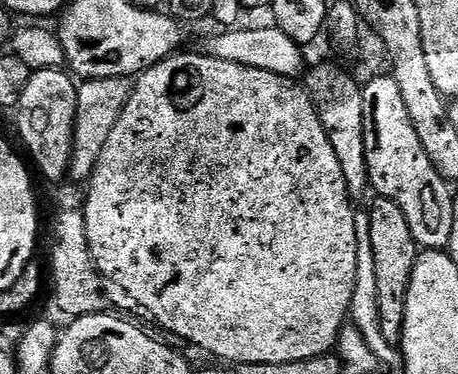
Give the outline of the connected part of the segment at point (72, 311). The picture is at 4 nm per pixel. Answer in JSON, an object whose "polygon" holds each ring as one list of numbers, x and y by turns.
{"polygon":[[77,184,70,186,62,193,58,205,62,210,54,217,54,230,50,233,50,269,48,265,48,277,54,280,54,305,62,313,67,313,67,318,87,317,93,313,103,312,102,300,106,297,107,282,94,266,94,260,88,247,88,235,86,234,86,215,82,208,84,205,84,193]]}

